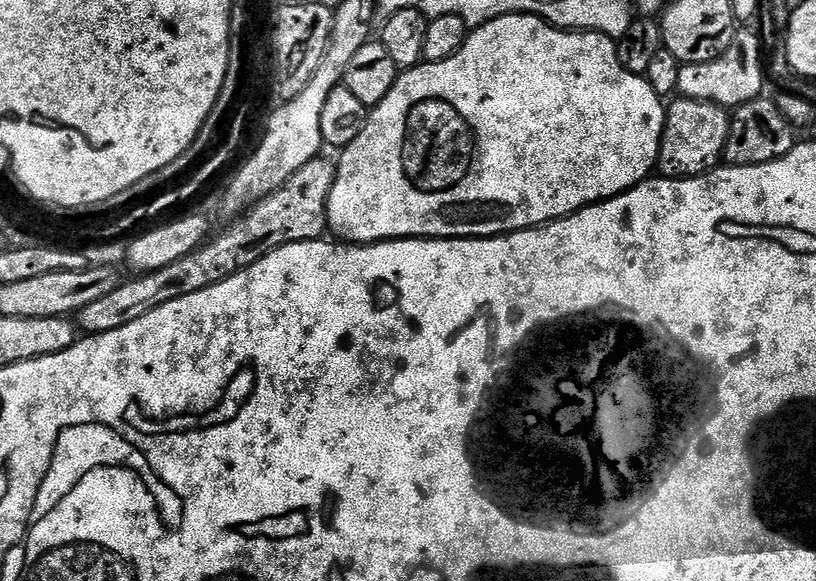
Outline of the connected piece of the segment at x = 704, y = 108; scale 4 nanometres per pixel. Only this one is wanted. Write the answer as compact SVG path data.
M683 98L673 99L671 103L667 105L664 114L664 133L660 139L658 161L659 175L674 180L703 176L721 163L730 130L729 109L720 108L710 102Z

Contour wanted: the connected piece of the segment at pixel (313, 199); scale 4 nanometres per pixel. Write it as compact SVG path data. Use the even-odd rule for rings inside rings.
M317 158L306 162L306 166L302 166L302 170L298 170L298 174L290 177L282 187L271 192L266 198L257 200L243 214L237 215L233 219L236 221L225 232L220 232L217 236L215 233L199 248L178 258L178 262L170 262L170 266L162 266L162 270L133 275L131 277L133 280L121 279L118 287L110 290L110 294L90 302L90 306L82 306L82 310L74 316L79 331L84 336L110 334L110 330L119 330L121 326L126 326L138 318L143 318L145 314L150 314L150 310L158 310L158 306L166 306L166 302L174 302L174 298L182 298L186 294L198 294L198 290L206 290L206 286L218 286L218 282L226 282L226 278L254 266L254 262L258 262L263 256L282 246L321 239L328 232L328 199L336 177L335 163L331 159L329 161L324 159Z

